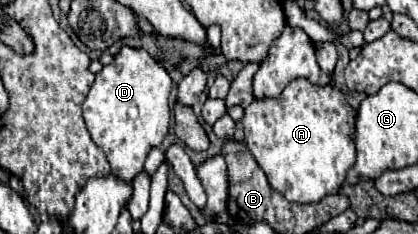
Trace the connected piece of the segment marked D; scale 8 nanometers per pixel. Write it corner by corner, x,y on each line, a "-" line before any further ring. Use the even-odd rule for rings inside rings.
122,46
116,52
112,64
104,66
96,74
96,80
84,100
84,120
90,130
92,140
104,150
104,154
110,162
112,174
116,178
120,178
124,182
132,182
132,178
144,170
144,160
146,160
148,152
154,146
160,146
160,142
164,140
164,136
168,132
168,120
170,120
170,108
168,108
170,88
172,88
172,80
170,80
166,68
142,48

